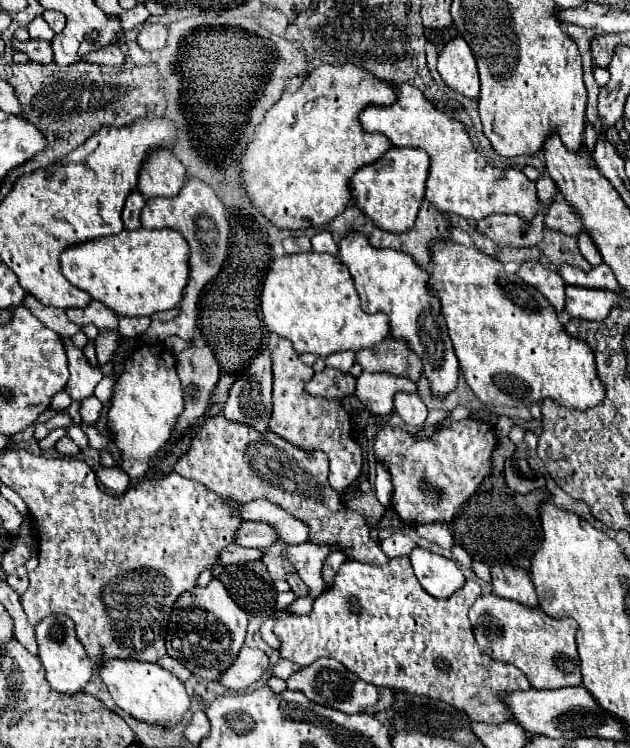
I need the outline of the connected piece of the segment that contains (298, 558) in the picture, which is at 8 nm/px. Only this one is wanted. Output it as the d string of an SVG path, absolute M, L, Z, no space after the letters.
M302 543L302 545L288 545L284 549L286 561L294 567L294 571L302 577L302 581L310 587L312 599L316 599L325 590L322 578L322 563L336 547L328 545L314 545L314 543Z

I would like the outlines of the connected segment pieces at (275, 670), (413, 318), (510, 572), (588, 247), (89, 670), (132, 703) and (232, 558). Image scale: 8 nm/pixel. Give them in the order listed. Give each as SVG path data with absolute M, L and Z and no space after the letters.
M280 659L272 669L270 669L270 673L274 675L274 677L280 677L280 679L288 679L292 673L296 673L300 667L294 663L294 661L286 661L286 659Z
M350 233L340 243L338 259L348 265L354 277L356 291L366 313L386 313L390 323L390 337L404 339L408 347L422 359L424 375L430 381L432 395L442 399L458 387L460 365L448 337L448 327L444 323L440 301L426 291L428 273L422 271L414 259L402 251L376 249L360 233Z
M494 565L492 587L494 587L494 593L500 597L514 599L528 607L538 607L534 583L524 569L516 569L510 565Z
M580 233L580 235L578 235L578 249L580 249L582 257L584 257L592 267L596 267L596 265L602 263L602 257L598 255L598 251L596 251L592 239L586 237L586 233Z
M50 615L36 627L36 639L38 639L38 657L42 661L50 687L66 695L74 695L82 691L94 673L94 663L90 663L82 643L76 637L74 621L66 615L58 615L58 617Z
M106 659L100 665L98 673L100 673L102 681L108 685L108 691L112 695L112 699L116 701L116 705L126 715L130 715L142 723L158 725L164 731L172 731L184 719L184 713L190 709L190 697L184 689L184 683L156 663Z
M232 543L230 547L226 547L226 551L222 551L222 555L218 555L218 563L226 563L226 565L240 565L240 563L250 563L250 561L258 561L262 559L262 551L258 549L246 549L246 547L240 547L236 543Z

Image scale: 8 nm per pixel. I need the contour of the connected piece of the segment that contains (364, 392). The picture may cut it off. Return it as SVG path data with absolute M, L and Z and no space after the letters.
M366 373L356 379L354 397L362 403L362 407L374 415L390 415L392 413L392 397L398 391L416 391L416 385L410 379L402 379L390 373Z

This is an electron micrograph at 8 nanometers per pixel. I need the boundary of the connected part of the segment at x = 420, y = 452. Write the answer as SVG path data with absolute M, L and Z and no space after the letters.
M446 417L444 427L430 439L416 439L412 433L390 425L374 437L376 461L384 463L392 477L392 509L410 525L448 523L462 503L474 495L482 479L492 473L494 449L494 427L476 419L454 421Z

